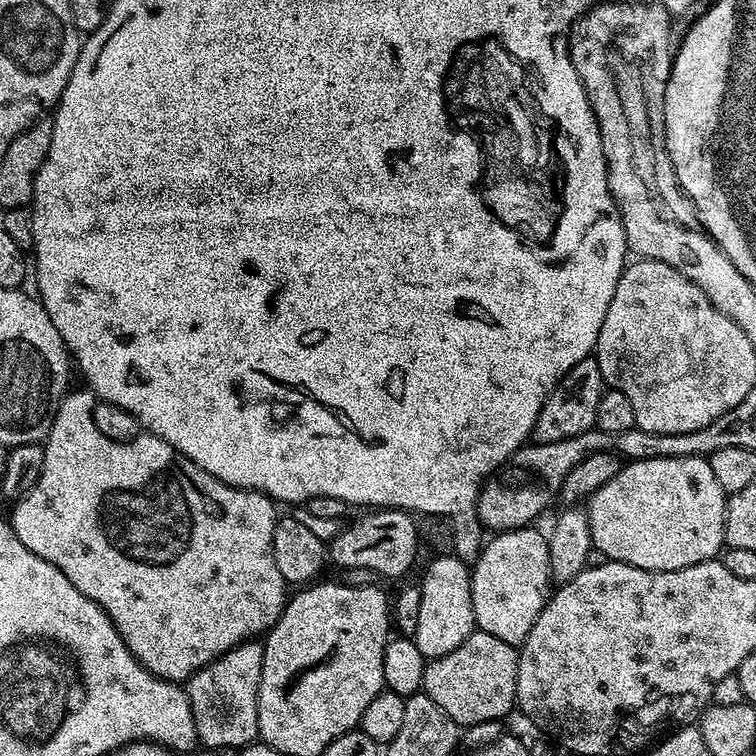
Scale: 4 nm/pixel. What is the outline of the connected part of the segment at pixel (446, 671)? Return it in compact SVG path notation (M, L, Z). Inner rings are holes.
M477 630L462 642L462 646L458 646L458 650L450 650L450 654L442 654L425 663L422 690L461 726L503 721L507 712L517 707L519 661L517 645L507 644L502 638L494 638L494 634Z

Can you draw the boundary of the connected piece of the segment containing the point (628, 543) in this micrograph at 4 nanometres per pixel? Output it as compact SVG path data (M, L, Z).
M703 456L650 458L625 463L620 473L606 482L586 500L592 547L602 550L609 560L638 566L651 572L682 570L698 562L717 559L724 543L724 515L728 505L722 486L714 478Z

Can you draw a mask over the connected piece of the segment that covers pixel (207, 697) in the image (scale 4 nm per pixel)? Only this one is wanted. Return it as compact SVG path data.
M263 643L239 644L237 648L199 668L186 682L196 738L204 748L239 750L247 748L259 737L258 686L262 682L263 657Z

